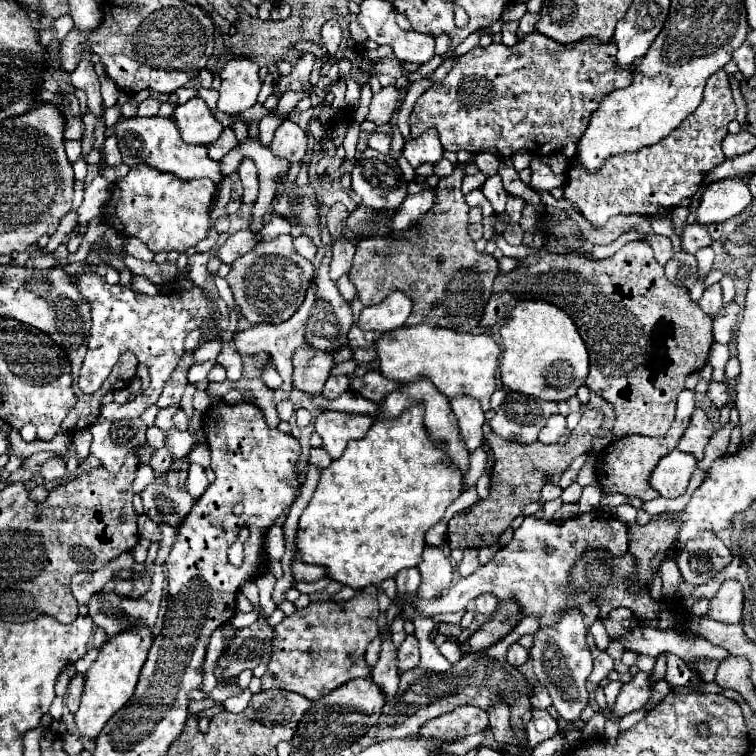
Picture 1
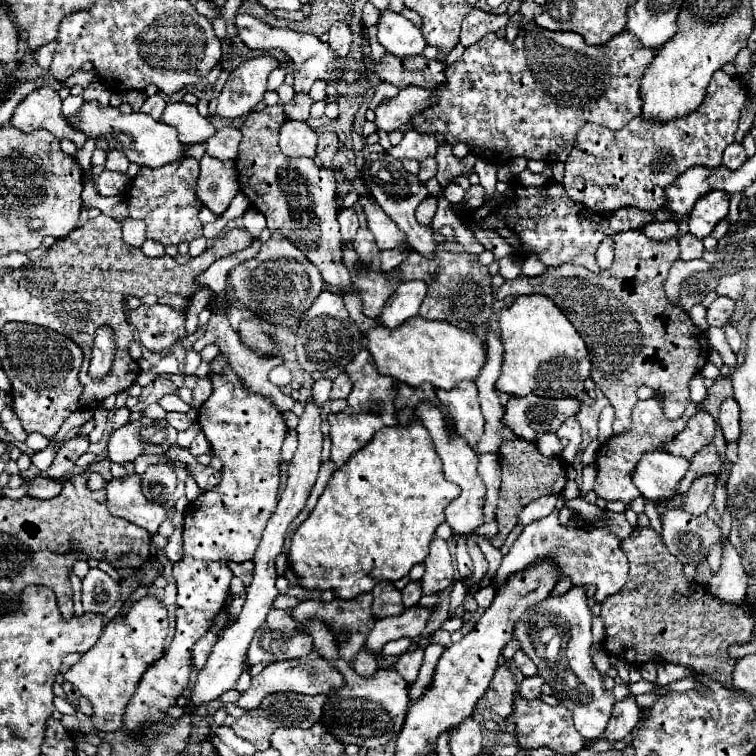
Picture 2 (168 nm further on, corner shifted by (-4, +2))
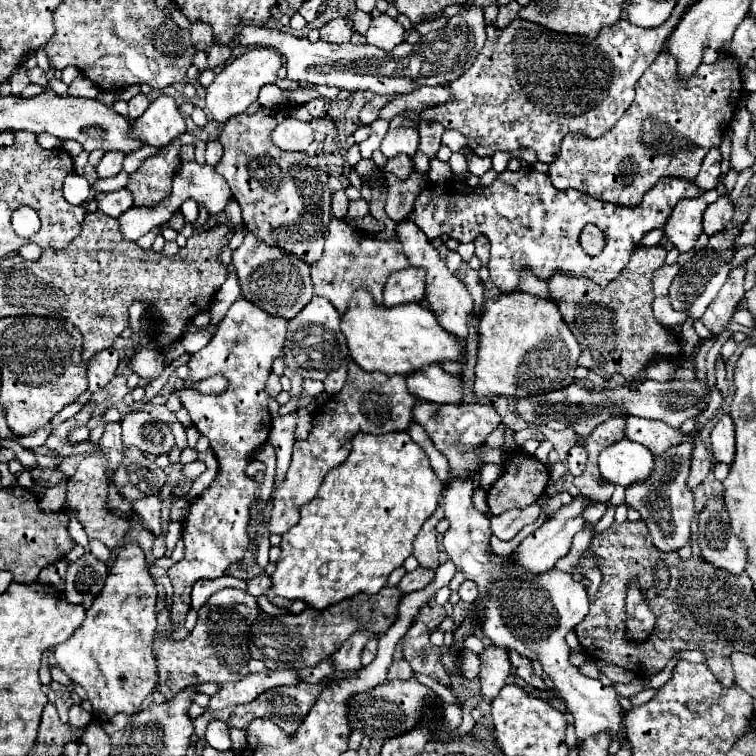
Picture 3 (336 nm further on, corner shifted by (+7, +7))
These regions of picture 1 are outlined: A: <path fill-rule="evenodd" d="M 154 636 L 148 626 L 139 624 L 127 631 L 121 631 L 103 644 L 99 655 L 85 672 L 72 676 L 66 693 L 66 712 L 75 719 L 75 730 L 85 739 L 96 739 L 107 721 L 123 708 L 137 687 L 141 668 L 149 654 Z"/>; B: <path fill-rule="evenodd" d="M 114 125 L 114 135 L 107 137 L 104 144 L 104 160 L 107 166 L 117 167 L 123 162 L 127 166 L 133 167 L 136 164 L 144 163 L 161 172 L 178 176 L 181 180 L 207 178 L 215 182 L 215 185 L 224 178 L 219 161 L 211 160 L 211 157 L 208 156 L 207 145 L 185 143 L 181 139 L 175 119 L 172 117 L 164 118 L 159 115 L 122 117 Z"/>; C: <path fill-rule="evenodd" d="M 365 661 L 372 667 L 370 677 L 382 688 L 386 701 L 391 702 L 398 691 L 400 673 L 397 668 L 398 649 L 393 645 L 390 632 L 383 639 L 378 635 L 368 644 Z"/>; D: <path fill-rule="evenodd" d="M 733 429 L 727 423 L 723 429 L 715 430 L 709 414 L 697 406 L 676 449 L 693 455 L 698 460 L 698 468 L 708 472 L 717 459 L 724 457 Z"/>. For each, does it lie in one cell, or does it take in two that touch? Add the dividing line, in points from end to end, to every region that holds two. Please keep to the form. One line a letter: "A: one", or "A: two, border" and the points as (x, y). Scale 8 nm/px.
A: two, border (84, 675), (80, 702), (72, 716)
B: two, border (114, 134), (118, 148), (122, 161)
C: two, border (382, 639), (377, 654), (378, 657), (372, 666)
D: two, border (715, 430), (704, 447), (699, 461)

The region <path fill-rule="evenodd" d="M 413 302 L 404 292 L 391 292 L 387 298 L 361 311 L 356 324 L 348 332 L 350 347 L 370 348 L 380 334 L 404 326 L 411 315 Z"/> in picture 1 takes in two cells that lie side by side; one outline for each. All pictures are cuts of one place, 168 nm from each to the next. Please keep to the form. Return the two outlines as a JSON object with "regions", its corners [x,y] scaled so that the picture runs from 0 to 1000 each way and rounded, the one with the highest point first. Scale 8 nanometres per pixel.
{"regions":[[[[517,386],[504,401],[480,407],[471,427],[480,438],[507,442],[534,431],[545,407],[546,399],[538,389]]],[[[472,427],[466,429],[460,439],[460,455],[463,459],[489,460],[495,459],[503,440],[496,438],[480,438]]]]}

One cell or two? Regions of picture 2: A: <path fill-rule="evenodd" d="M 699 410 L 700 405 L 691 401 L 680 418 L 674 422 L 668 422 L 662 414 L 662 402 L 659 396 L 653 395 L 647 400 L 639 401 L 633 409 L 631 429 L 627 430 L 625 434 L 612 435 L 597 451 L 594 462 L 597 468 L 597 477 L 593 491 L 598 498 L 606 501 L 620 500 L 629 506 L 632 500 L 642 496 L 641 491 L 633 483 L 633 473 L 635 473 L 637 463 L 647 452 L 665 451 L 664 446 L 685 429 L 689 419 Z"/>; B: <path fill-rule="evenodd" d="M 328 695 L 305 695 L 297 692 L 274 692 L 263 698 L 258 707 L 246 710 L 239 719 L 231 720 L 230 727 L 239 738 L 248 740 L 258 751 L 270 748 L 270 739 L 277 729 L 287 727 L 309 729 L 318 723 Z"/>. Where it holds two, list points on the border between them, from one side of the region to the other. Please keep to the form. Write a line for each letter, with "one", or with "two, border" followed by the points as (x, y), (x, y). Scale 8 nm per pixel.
A: one
B: one

